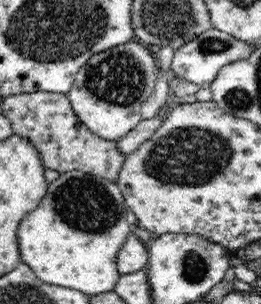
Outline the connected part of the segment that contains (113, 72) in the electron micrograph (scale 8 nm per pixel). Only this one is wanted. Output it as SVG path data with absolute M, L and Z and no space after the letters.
M131 40L91 56L66 95L79 120L91 132L105 140L119 140L143 120L141 104L151 96L158 76L150 48Z

